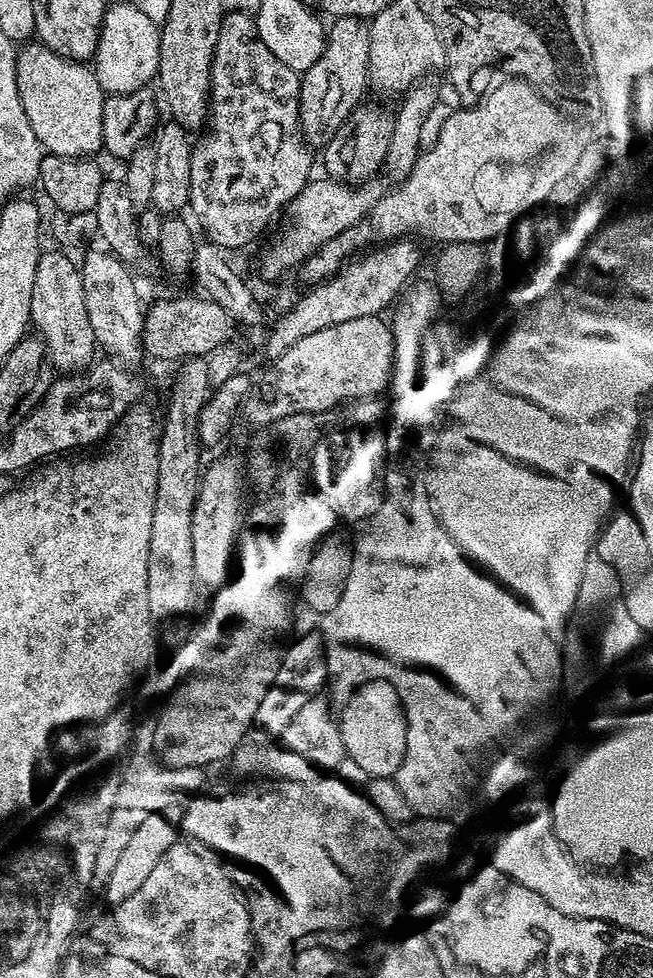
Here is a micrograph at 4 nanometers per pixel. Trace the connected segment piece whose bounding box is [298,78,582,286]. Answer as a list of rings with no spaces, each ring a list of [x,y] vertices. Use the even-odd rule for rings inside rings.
[[[504,78],[501,81],[496,89],[493,87],[485,91],[475,102],[453,110],[438,134],[438,140],[419,153],[408,176],[395,185],[393,192],[392,189],[385,191],[384,197],[364,219],[353,228],[342,230],[308,255],[298,269],[305,285],[315,286],[335,276],[350,258],[377,242],[399,240],[409,234],[437,240],[440,246],[488,242],[491,236],[498,236],[504,231],[507,233],[520,217],[529,215],[547,201],[554,186],[566,178],[570,166],[574,166],[580,157],[580,132],[574,121],[567,120],[556,109],[559,107],[553,101],[545,100],[544,95],[525,80]]]

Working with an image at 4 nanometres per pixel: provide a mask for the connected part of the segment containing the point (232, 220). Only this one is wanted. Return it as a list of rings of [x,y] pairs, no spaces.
[[[228,10],[224,13],[224,21],[220,24],[218,30],[218,46],[214,46],[212,55],[212,69],[210,70],[210,94],[208,95],[208,118],[206,127],[203,129],[204,137],[195,141],[192,157],[190,158],[190,198],[188,199],[188,208],[190,212],[196,215],[195,223],[200,223],[199,231],[203,233],[206,240],[210,243],[225,244],[229,246],[245,246],[250,240],[254,239],[256,234],[272,219],[278,212],[283,213],[288,207],[288,203],[297,196],[303,188],[308,185],[312,172],[313,149],[309,147],[300,132],[300,77],[301,73],[290,70],[286,62],[274,58],[270,46],[262,42],[262,38],[256,29],[256,21],[251,11],[237,12]]]

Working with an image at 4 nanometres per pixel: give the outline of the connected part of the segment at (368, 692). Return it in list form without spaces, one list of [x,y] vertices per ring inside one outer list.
[[[371,680],[345,699],[337,724],[345,757],[369,779],[393,779],[406,754],[406,720],[401,698],[385,680]]]

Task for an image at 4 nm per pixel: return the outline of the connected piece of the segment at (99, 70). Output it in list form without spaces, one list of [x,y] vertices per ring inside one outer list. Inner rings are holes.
[[[130,2],[109,3],[100,27],[94,71],[98,86],[110,96],[125,96],[139,88],[148,88],[160,71],[160,28]]]

